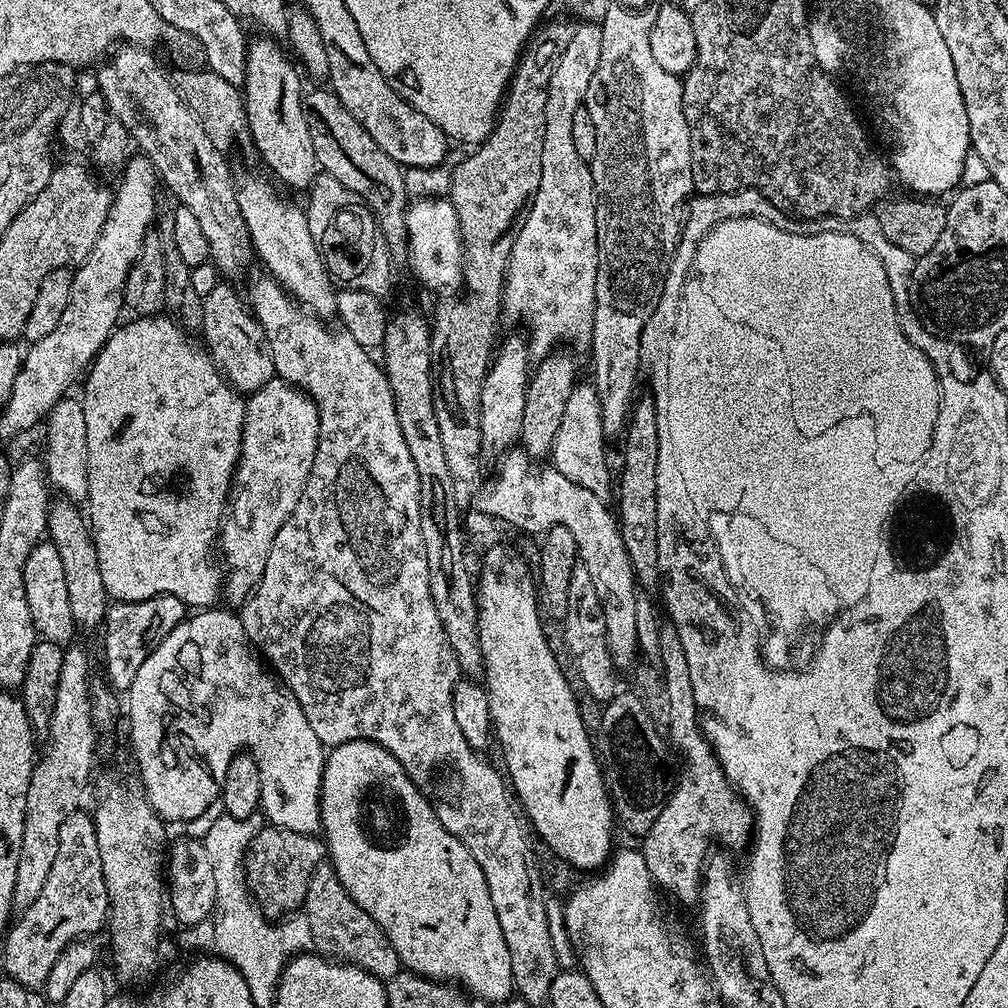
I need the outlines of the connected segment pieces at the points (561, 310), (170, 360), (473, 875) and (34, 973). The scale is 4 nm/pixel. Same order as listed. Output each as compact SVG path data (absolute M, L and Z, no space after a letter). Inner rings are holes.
M596 22L576 24L570 43L566 45L558 66L550 78L546 98L546 138L542 138L542 182L538 182L536 196L520 225L514 250L510 250L508 273L504 276L502 312L512 320L521 320L532 335L530 352L543 358L561 346L587 349L592 343L594 306L596 305L596 279L598 278L598 242L596 241L596 191L592 185L590 164L582 160L573 141L574 114L584 104L590 78L598 70L598 57L602 55L602 30Z
M157 314L155 316L141 316L137 315L132 318L129 324L121 323L119 327L113 331L112 335L108 337L104 348L92 361L87 373L84 384L84 396L82 395L82 403L84 406L84 413L86 414L86 450L88 451L88 499L86 501L86 516L90 521L92 529L92 541L98 550L98 567L102 570L102 582L106 582L106 590L109 597L113 601L123 602L125 600L145 600L146 598L154 598L155 596L173 596L183 602L189 609L192 610L208 610L213 607L215 600L219 601L222 596L222 572L219 567L212 565L212 552L214 556L214 545L218 540L218 533L222 523L222 517L226 512L226 505L230 500L230 489L234 484L234 477L236 475L236 463L240 461L240 443L242 442L242 430L244 429L244 406L246 403L245 397L237 392L221 374L220 369L217 368L212 357L208 355L207 347L201 346L199 343L192 344L192 340L181 327L179 323L171 315Z
M348 740L327 753L320 787L320 827L327 859L342 886L346 886L350 898L378 922L407 971L437 982L457 980L469 997L477 996L496 1005L513 995L510 950L506 950L506 938L502 938L502 926L498 926L498 914L494 914L494 902L490 902L490 890L478 862L474 862L470 850L438 822L431 802L416 789L390 750L369 740ZM368 784L392 788L392 792L404 800L404 808L408 808L408 824L412 824L412 828L408 828L408 840L404 840L396 852L376 852L376 848L364 840L364 832L360 832L360 792L364 792Z
M77 810L62 822L58 833L58 854L38 898L15 917L4 940L4 968L7 979L39 989L50 978L58 954L76 940L91 937L105 927L108 918L108 891L98 858L98 838L91 815Z

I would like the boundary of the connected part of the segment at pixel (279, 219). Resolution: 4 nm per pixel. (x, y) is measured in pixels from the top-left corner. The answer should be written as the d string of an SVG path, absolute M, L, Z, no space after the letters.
M260 176L239 177L236 197L246 230L252 239L252 250L257 261L265 264L267 275L278 281L292 299L321 318L335 317L337 289L322 262L322 254L310 234L308 217L303 207L295 208L283 200L275 188Z

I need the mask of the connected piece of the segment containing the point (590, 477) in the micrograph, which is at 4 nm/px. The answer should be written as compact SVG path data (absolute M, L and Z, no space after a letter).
M580 382L573 388L566 402L566 414L562 414L562 424L558 426L558 434L554 438L554 446L550 453L550 464L558 470L558 474L566 474L570 482L578 482L578 486L590 490L603 501L614 492L614 472L608 469L608 452L604 449L606 437L602 426L602 406L598 402L598 394L591 383Z

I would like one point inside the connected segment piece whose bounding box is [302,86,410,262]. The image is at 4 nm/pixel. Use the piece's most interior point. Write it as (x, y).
(343, 149)

